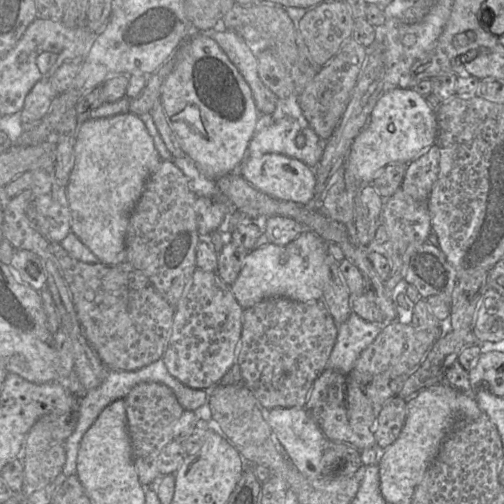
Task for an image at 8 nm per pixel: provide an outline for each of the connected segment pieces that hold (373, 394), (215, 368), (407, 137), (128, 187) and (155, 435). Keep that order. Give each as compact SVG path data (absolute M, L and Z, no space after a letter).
M394 321L387 324L374 341L359 355L347 379L356 383L378 410L397 396L404 382L416 370L438 334L416 330L412 325Z
M196 268L176 307L171 335L162 360L171 376L192 389L217 385L236 363L243 308L217 272Z
M396 87L377 100L366 126L354 139L347 157L347 166L356 177L359 190L371 184L378 173L391 164L409 164L436 144L437 118L425 97L413 88Z
M116 114L86 119L77 129L75 161L66 186L71 231L98 258L99 263L126 262L129 219L144 186L162 162L153 139L138 115Z
M144 382L136 385L124 399L133 462L143 487L153 486L160 479L158 457L173 441L174 427L184 409L173 391L160 383Z

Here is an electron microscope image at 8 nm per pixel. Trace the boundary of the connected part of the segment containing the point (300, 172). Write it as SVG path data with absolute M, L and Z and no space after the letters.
M275 153L258 158L248 157L242 164L241 175L255 189L275 199L299 205L310 205L315 200L315 170L298 159Z

